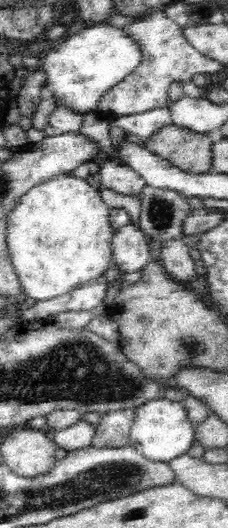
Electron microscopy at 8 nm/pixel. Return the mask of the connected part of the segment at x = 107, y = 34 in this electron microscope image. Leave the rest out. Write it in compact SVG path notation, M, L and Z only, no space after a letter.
M109 24L88 26L76 34L66 35L66 39L44 57L44 69L48 75L46 87L62 106L68 105L74 112L84 114L96 111L104 93L123 81L128 73L132 73L140 59L140 48L136 47L136 40L132 40L124 28Z

